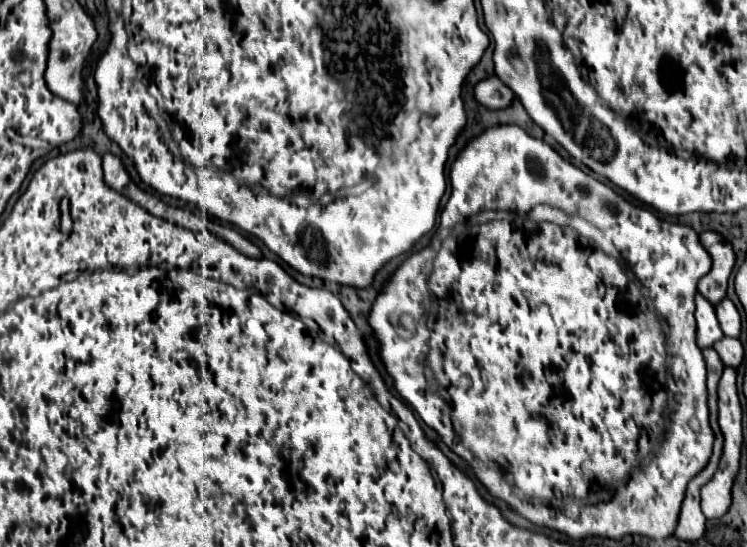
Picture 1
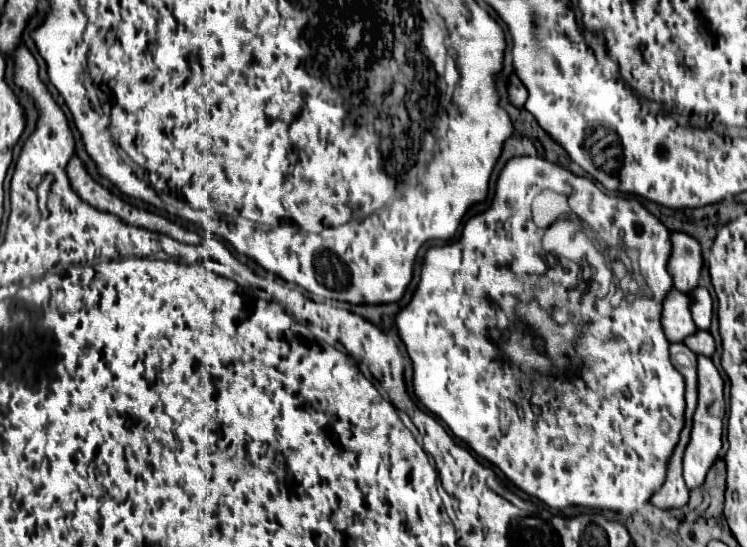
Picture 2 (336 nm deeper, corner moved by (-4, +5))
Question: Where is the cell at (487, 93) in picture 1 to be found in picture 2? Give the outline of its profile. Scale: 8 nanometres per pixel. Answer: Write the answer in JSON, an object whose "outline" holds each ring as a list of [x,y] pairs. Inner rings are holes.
{"outline":[[[512,74],[512,76],[508,78],[508,98],[510,98],[510,102],[512,102],[516,108],[522,108],[524,102],[526,102],[526,98],[528,98],[526,88],[524,88],[524,84],[520,82],[520,78],[518,78],[516,74]]]}

